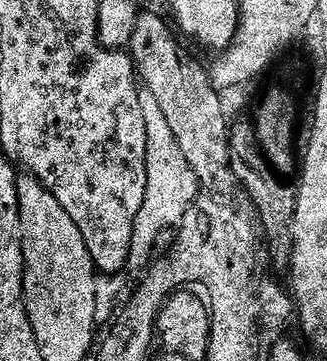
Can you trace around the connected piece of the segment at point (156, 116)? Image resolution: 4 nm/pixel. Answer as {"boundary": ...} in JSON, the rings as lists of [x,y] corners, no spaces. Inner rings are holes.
{"boundary":[[[147,91],[140,92],[140,109],[144,116],[147,130],[146,166],[148,167],[148,183],[145,187],[144,203],[133,225],[133,243],[130,250],[138,253],[138,249],[155,250],[154,242],[159,226],[170,226],[173,220],[181,221],[191,206],[197,201],[200,182],[191,169],[176,136],[172,132],[156,98]],[[146,237],[150,237],[150,244],[146,245]]]}

